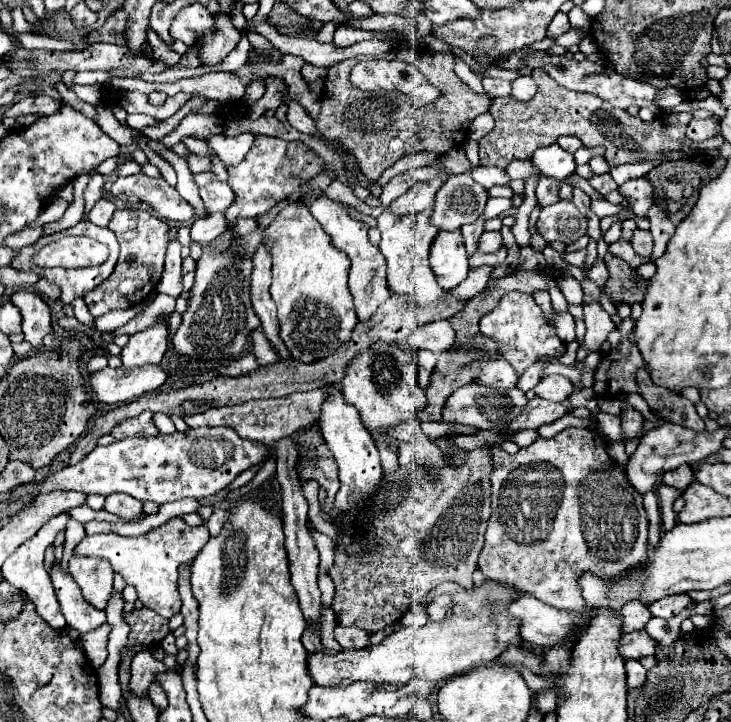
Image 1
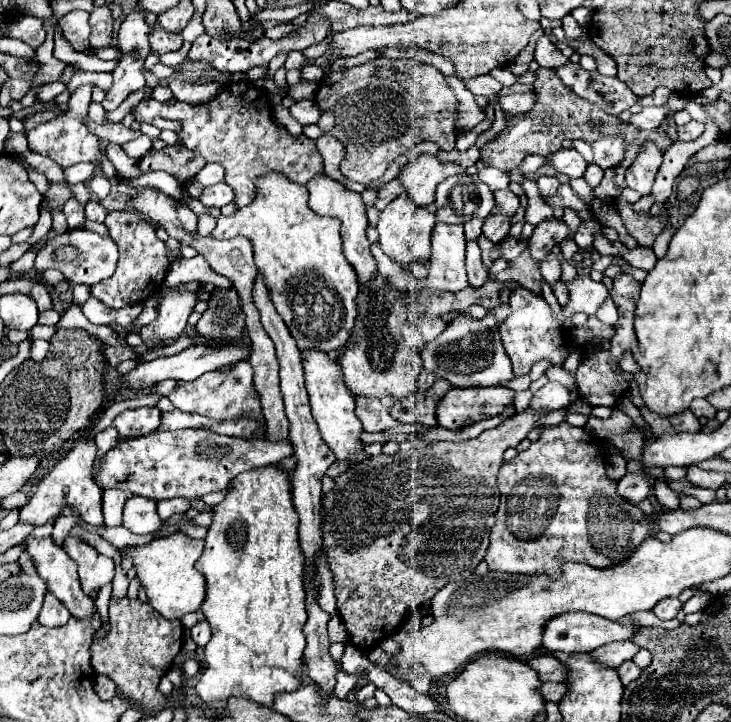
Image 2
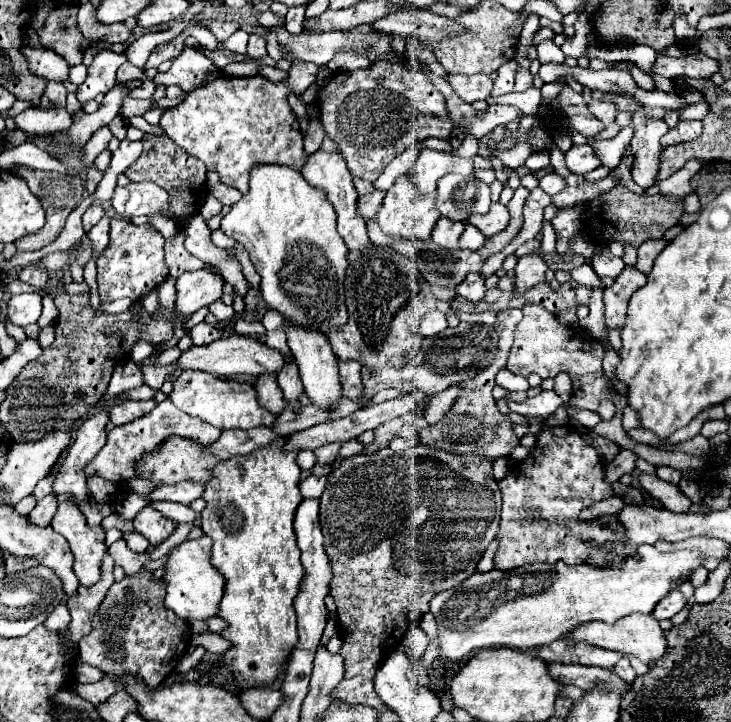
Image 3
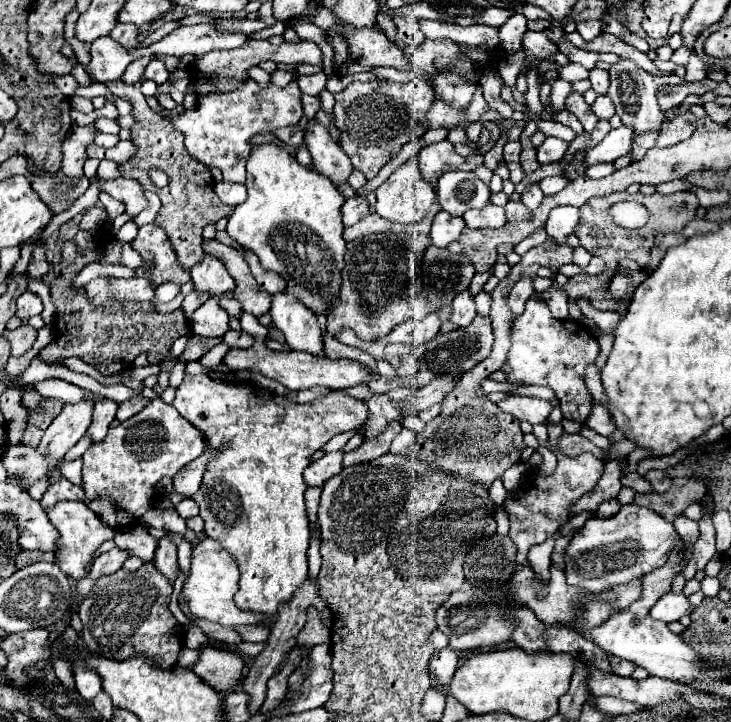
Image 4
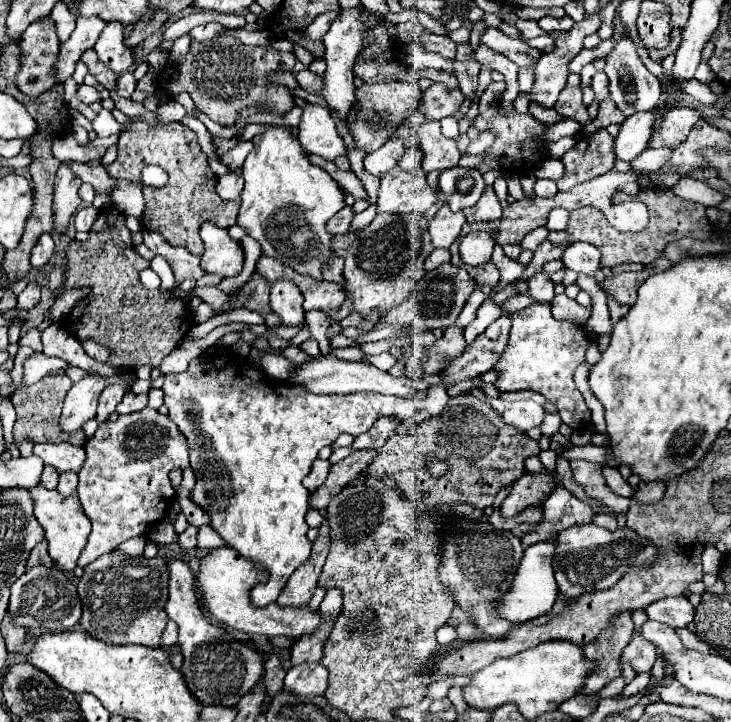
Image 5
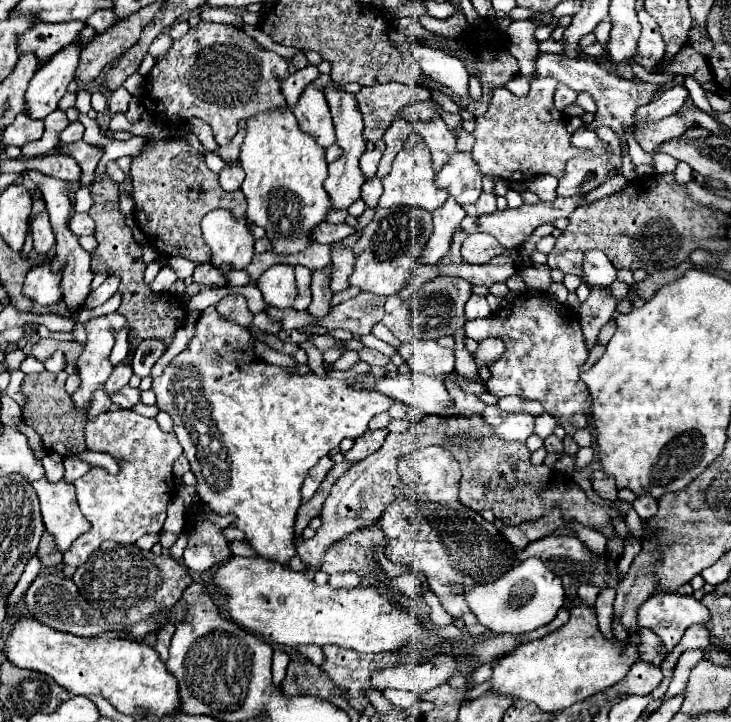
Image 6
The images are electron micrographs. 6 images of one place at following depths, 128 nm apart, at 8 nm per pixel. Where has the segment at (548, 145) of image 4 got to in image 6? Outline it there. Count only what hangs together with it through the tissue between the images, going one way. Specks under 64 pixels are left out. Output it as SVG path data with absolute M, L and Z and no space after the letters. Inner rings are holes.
M578 128L572 134L572 140L570 142L572 142L574 148L590 148L596 154L600 154L602 152L602 146L604 146L604 142L592 130L586 130L586 128Z

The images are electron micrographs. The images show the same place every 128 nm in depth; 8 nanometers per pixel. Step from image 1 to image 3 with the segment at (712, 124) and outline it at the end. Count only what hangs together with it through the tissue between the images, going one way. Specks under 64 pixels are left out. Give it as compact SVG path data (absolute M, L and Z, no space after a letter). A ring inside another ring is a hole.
M688 120L688 122L678 122L678 126L670 128L664 136L662 136L662 146L676 146L682 142L690 142L696 140L702 132L702 122L700 120Z

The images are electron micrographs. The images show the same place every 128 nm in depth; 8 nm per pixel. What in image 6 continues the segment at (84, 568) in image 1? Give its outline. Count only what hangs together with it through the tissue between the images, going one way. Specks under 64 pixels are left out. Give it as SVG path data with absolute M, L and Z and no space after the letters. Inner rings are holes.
M46 478L32 482L32 486L40 498L46 532L54 536L56 548L60 552L66 552L76 538L90 530L90 522L78 508L74 486L66 484L64 480L52 484Z

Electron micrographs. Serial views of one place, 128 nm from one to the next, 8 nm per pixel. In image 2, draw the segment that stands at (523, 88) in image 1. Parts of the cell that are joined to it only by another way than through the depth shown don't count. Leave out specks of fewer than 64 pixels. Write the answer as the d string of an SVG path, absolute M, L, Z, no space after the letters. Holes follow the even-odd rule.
M528 90L528 92L506 94L500 98L500 106L504 112L510 112L510 114L526 114L534 106L534 92Z

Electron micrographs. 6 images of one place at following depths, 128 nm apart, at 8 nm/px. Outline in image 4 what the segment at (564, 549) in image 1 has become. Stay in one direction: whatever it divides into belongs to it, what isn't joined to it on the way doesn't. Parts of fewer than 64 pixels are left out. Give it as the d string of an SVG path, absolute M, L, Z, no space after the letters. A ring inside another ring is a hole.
M546 424L546 426L548 426L550 450L558 458L556 468L550 474L544 474L542 470L538 470L534 474L534 478L522 480L516 488L506 492L506 500L502 504L502 508L506 510L508 520L510 520L508 536L516 544L516 564L526 564L528 550L536 544L542 544L548 538L556 540L556 546L552 552L552 562L558 566L564 564L564 548L572 542L572 536L562 536L560 528L568 522L572 504L576 504L576 500L580 500L580 496L590 492L596 486L596 482L600 480L600 474L604 472L604 462L598 460L592 452L584 452L580 456L566 456L558 448L558 438L564 432L562 426L560 424Z

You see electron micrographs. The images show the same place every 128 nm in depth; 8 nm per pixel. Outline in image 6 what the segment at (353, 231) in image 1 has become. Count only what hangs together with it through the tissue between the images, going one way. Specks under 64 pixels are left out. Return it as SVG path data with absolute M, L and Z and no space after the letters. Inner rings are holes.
M306 86L292 112L300 124L300 130L310 134L316 140L316 144L320 144L324 150L336 144L332 116L322 90Z

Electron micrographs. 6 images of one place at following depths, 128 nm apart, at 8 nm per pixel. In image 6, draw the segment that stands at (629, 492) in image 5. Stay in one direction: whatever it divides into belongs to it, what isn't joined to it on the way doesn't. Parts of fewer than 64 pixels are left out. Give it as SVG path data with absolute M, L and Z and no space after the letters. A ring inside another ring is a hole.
M596 470L596 472L594 472L594 482L592 482L592 486L594 486L594 490L596 490L602 498L612 500L612 502L618 500L618 488L616 488L614 480L612 480L610 476L604 476L602 470Z

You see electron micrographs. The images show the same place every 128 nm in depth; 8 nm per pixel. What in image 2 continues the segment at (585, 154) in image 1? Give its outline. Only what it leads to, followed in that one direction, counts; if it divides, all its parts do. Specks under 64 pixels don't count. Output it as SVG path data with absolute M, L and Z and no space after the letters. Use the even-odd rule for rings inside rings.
M604 136L592 144L594 162L600 168L612 168L624 158L624 140L618 136Z

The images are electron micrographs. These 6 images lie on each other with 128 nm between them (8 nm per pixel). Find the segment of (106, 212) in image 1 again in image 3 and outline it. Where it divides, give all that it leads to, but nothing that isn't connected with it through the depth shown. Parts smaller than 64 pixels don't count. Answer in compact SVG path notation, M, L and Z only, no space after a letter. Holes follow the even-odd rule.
M92 204L92 206L86 210L84 218L82 218L84 230L90 230L90 228L92 228L94 224L98 224L102 218L104 218L104 208L98 206L98 204Z

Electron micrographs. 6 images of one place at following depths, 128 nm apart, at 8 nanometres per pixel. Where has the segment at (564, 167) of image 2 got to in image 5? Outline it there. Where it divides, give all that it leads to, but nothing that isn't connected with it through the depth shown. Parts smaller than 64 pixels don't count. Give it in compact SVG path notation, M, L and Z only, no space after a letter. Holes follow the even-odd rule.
M636 112L628 116L618 136L614 138L614 152L616 160L634 160L644 148L648 147L648 140L652 133L652 124L656 120L654 112Z

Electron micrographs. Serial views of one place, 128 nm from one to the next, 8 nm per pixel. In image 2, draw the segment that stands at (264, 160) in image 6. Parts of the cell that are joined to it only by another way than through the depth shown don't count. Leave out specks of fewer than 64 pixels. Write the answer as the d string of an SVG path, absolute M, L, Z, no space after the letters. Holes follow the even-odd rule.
M278 172L258 178L256 186L256 200L238 208L234 216L218 216L210 236L226 240L240 234L250 238L256 266L270 288L276 312L286 322L300 352L334 352L346 344L358 314L358 282L352 264L342 254L340 220L314 214L308 208L308 190Z

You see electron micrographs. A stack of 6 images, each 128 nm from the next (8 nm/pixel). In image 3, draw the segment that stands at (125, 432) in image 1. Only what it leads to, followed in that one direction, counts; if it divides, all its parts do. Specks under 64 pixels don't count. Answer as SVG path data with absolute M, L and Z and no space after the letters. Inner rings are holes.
M126 400L118 406L112 406L110 420L114 426L128 424L132 420L138 420L140 416L146 416L156 406L154 400Z

